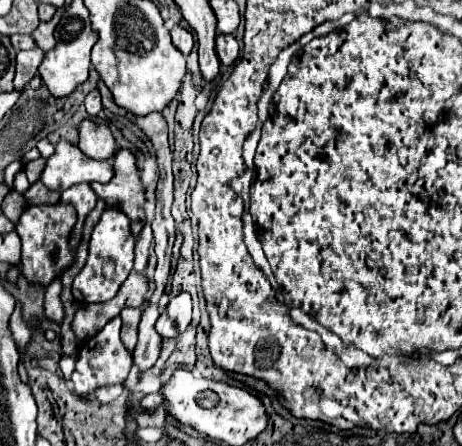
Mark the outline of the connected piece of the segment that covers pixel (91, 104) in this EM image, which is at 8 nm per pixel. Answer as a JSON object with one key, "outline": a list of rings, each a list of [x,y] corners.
{"outline":[[[97,89],[91,91],[91,93],[87,95],[87,99],[85,99],[85,107],[87,107],[87,113],[89,113],[91,117],[95,117],[95,115],[103,109],[103,105],[101,105],[101,95],[99,95]]]}

